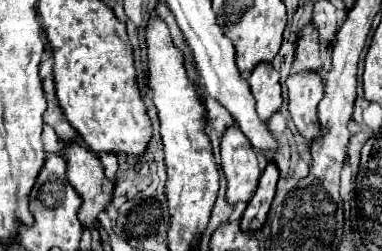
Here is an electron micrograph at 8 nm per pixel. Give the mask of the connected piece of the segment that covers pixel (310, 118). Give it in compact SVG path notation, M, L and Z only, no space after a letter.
M297 72L287 76L287 94L289 94L289 114L309 142L319 136L317 104L323 98L323 80L319 72Z

